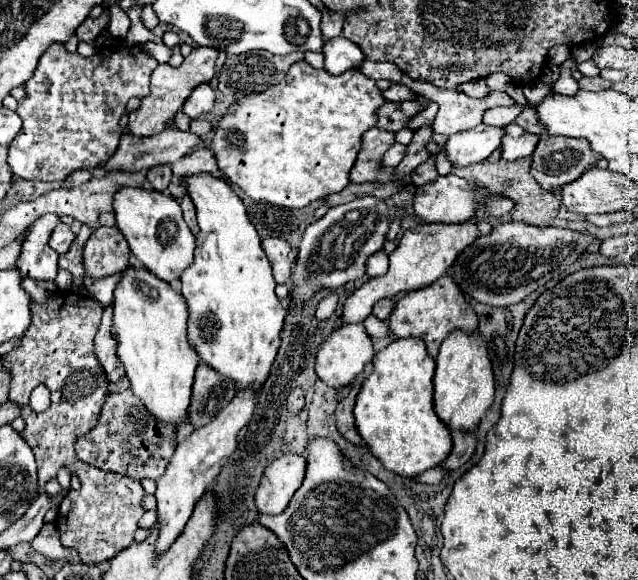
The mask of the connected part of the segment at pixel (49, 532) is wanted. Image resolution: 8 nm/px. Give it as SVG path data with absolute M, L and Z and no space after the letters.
M55 522L43 524L41 532L30 544L37 552L51 560L66 559L72 563L81 562L76 550L66 548L61 544L60 532Z

